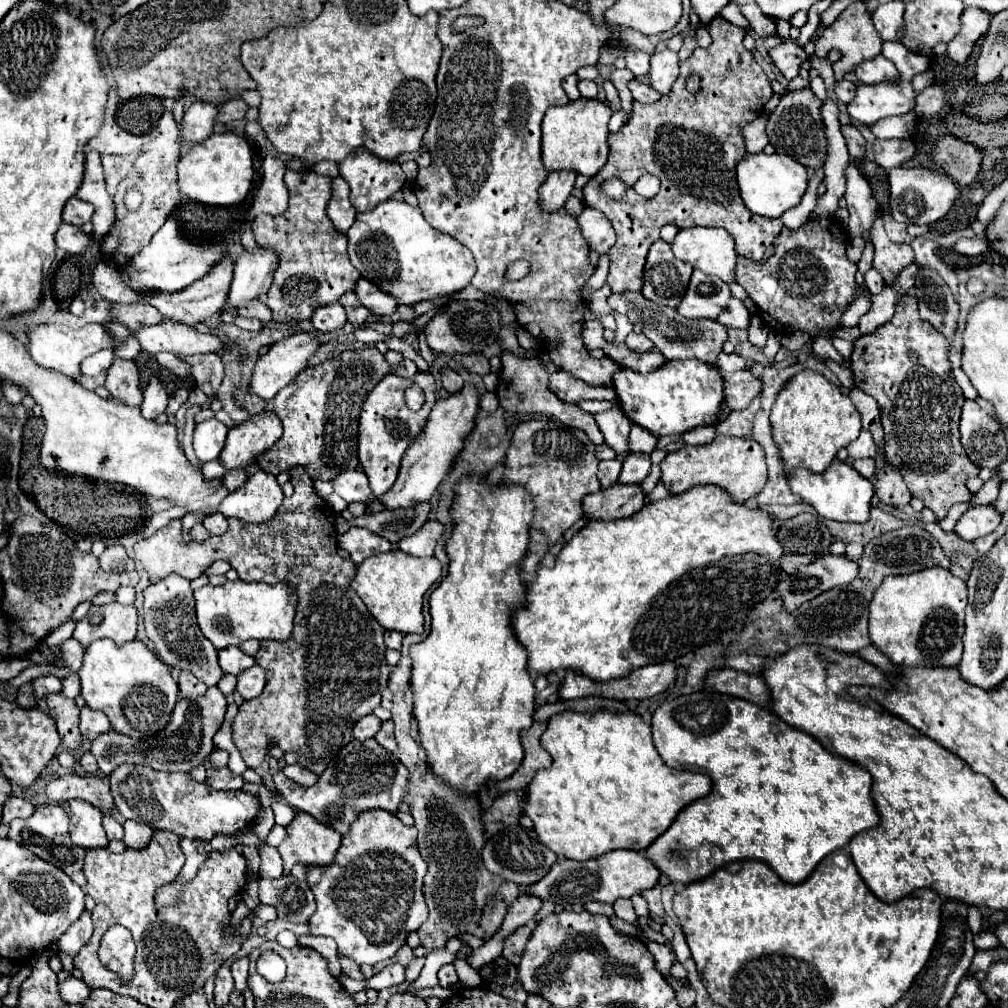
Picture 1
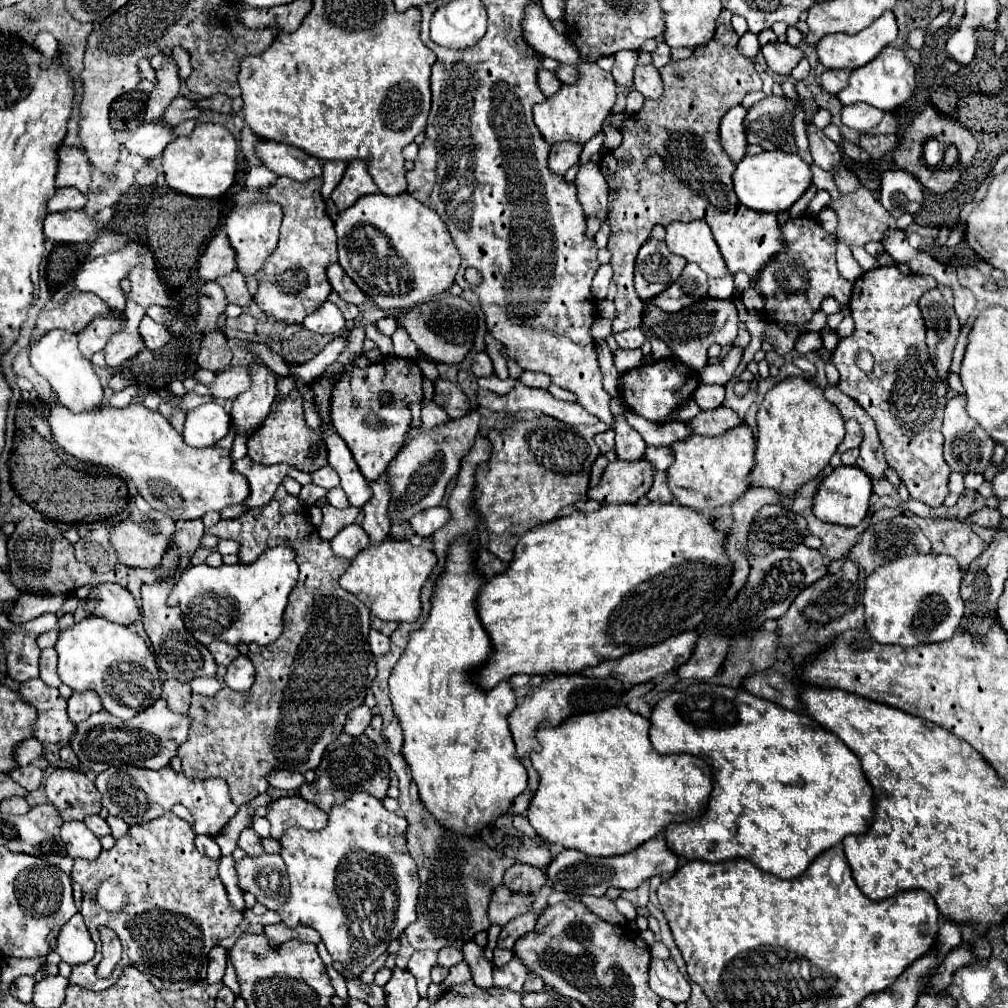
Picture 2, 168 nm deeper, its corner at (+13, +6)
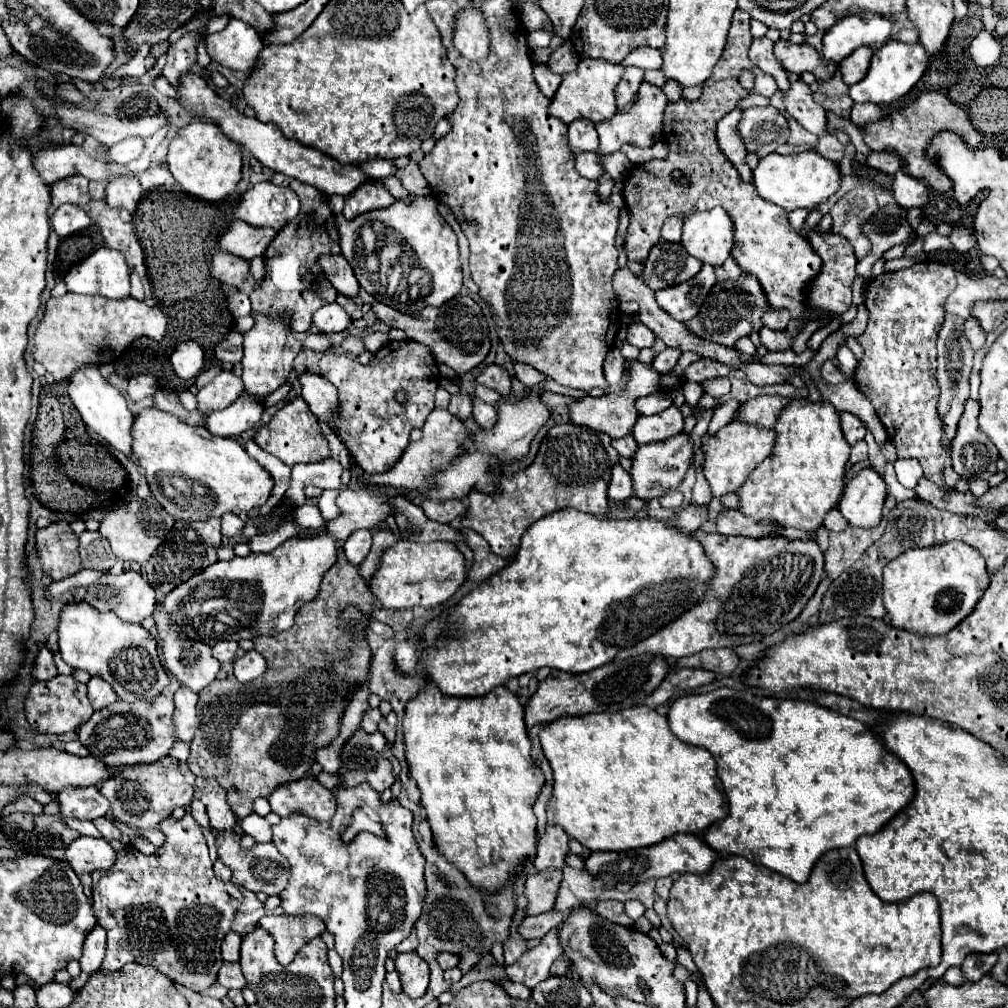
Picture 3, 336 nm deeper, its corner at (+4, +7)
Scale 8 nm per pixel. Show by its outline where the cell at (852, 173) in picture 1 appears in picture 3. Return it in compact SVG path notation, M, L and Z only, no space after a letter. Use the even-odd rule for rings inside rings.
M792 81L784 93L786 111L810 133L822 137L826 133L826 109L814 103L812 91L804 81Z

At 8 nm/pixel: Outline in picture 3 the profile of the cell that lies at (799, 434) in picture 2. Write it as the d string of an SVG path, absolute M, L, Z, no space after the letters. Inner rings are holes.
M794 399L780 413L774 431L778 437L772 455L736 491L738 511L758 523L772 521L782 527L814 533L822 527L824 515L838 505L844 491L850 445L842 435L838 411L828 401L812 403L808 399Z

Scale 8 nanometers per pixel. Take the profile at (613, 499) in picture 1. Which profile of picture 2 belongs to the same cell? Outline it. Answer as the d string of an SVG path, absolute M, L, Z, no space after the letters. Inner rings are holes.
M613 460L605 468L597 486L589 488L587 496L599 504L625 502L635 504L641 496L649 492L653 484L653 466L645 460L623 462Z

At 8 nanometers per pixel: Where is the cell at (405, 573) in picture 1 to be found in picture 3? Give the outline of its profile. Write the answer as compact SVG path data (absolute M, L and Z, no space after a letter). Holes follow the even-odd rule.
M398 541L384 551L382 565L370 579L368 587L384 609L412 609L418 605L424 609L432 609L434 605L450 599L466 581L466 577L466 559L454 543L436 541L422 545L414 541Z

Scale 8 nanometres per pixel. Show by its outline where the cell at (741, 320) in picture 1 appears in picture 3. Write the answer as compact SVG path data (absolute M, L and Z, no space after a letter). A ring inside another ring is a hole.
M732 257L726 259L726 263L722 267L714 267L716 269L716 279L724 281L724 279L738 279L742 275L742 269L738 267L738 263L734 263Z

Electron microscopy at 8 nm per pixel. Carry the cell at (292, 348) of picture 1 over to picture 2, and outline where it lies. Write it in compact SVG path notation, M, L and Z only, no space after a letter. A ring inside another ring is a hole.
M229 366L225 372L215 376L213 384L209 386L215 398L235 398L241 392L247 392L251 384L249 368L247 366Z

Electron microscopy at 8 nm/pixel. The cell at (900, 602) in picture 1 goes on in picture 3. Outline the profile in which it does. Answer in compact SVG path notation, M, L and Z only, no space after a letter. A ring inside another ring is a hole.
M950 541L942 545L932 545L924 549L910 549L904 551L900 557L896 557L890 565L884 567L884 605L890 615L890 625L898 629L906 629L918 635L942 635L954 629L964 617L968 617L974 609L974 605L980 601L984 589L990 583L990 573L986 571L986 561L982 555L962 543L962 541Z

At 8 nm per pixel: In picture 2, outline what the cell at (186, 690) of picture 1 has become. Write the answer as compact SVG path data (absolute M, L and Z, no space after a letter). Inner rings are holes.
M165 680L163 682L163 694L161 698L167 702L167 706L173 712L189 712L189 700L191 700L191 686L189 682L179 682L179 680Z

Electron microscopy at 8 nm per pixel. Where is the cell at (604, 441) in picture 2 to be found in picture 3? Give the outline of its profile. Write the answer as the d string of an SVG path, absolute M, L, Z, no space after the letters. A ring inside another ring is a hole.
M626 435L626 437L618 439L618 441L614 441L612 445L614 445L614 449L616 449L622 457L628 457L628 459L630 459L630 455L634 455L634 451L638 449L638 443L634 443L634 437L632 437L632 435Z

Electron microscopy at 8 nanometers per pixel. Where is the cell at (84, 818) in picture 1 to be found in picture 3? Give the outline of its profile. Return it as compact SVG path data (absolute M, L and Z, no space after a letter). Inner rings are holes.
M78 837L66 851L66 861L78 875L106 871L110 865L114 865L114 859L116 851L100 837Z

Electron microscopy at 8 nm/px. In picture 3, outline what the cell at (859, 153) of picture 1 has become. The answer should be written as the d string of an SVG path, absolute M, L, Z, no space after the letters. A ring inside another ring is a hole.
M872 153L868 157L868 165L874 167L874 169L884 171L888 175L894 175L898 169L904 167L902 159L898 155L894 155L894 153Z

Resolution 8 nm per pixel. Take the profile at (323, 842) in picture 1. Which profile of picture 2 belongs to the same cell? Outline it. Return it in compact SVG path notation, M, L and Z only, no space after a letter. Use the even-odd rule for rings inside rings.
M283 796L271 802L267 820L271 822L271 838L275 840L281 840L285 830L293 826L307 830L321 830L327 826L327 814L305 802L301 796Z

